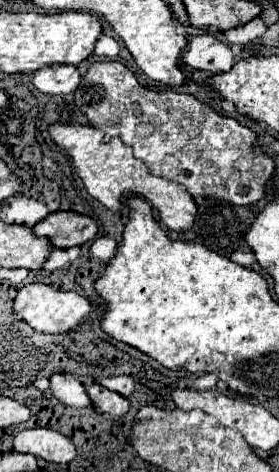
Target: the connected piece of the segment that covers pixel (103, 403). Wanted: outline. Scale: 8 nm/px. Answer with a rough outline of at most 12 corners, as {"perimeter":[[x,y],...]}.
{"perimeter":[[87,385],[93,407],[121,417],[129,411],[123,395],[97,385]]}

